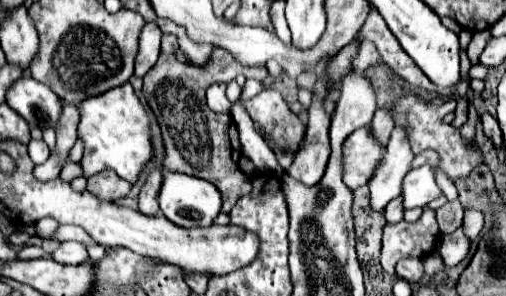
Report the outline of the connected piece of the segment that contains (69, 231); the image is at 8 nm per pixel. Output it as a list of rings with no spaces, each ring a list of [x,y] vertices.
[[[61,225],[55,239],[57,239],[57,241],[71,241],[71,239],[75,239],[75,241],[79,241],[79,243],[83,243],[83,245],[93,243],[93,241],[85,235],[85,231],[83,231],[81,227],[75,227],[75,225]]]

